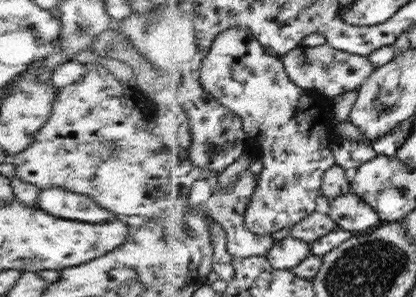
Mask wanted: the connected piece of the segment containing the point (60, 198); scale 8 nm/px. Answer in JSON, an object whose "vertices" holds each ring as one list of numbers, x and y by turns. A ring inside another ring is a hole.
{"vertices":[[58,187,41,190,37,204,40,210,51,216,90,224,118,218,89,196]]}

